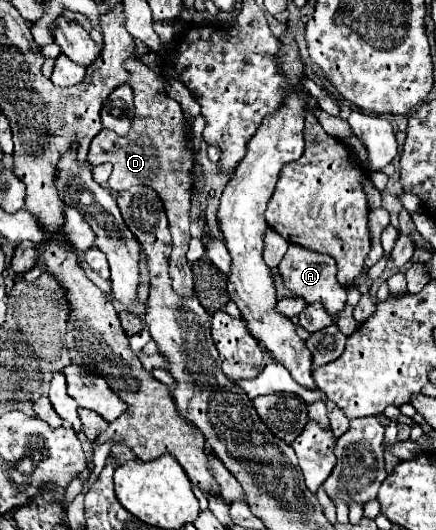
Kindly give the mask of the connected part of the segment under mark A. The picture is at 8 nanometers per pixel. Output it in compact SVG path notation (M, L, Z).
M289 245L285 257L279 263L279 275L283 279L283 285L293 295L305 299L305 303L317 303L317 301L323 303L331 315L337 315L347 301L347 291L337 281L337 265L329 255L321 255L319 251L309 251L305 247L301 249L297 245Z

